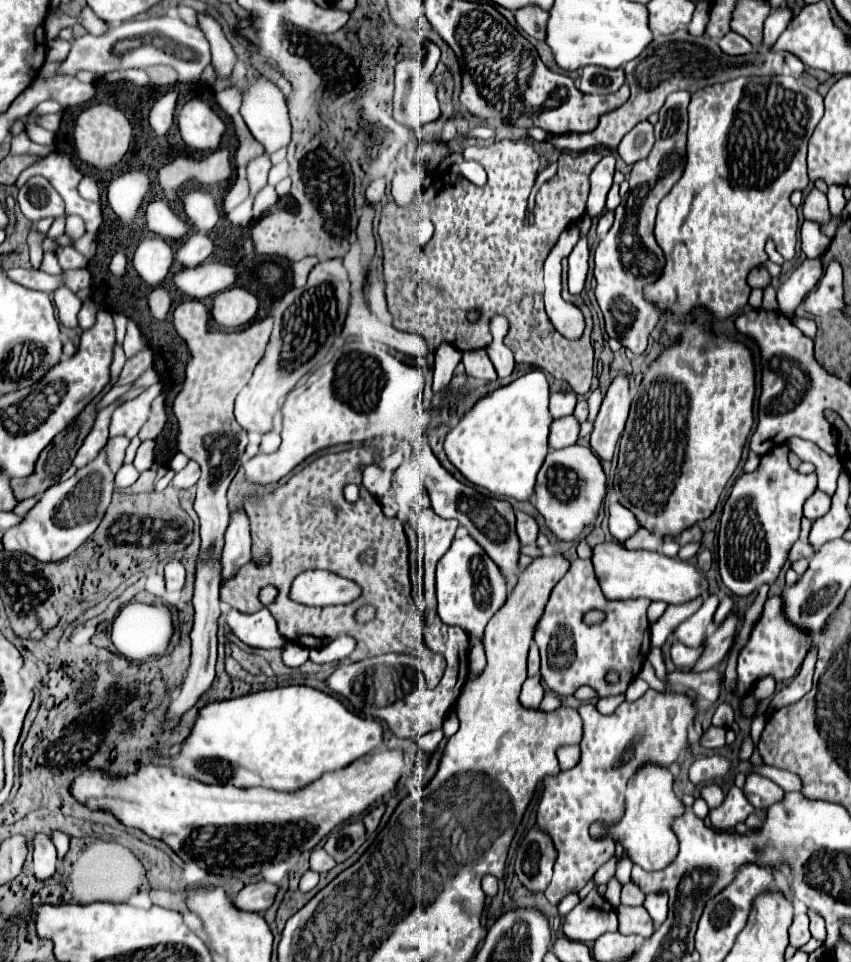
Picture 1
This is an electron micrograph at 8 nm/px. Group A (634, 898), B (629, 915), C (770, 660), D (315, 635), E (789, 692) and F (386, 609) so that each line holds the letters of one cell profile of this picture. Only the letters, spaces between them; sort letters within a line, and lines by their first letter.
A
B
C
D F
E

